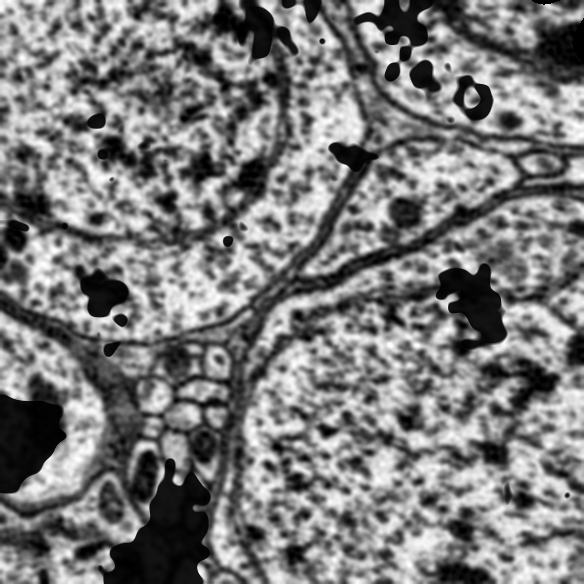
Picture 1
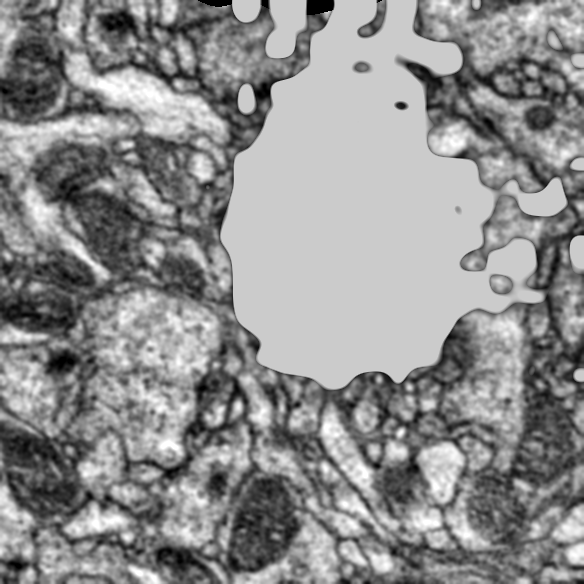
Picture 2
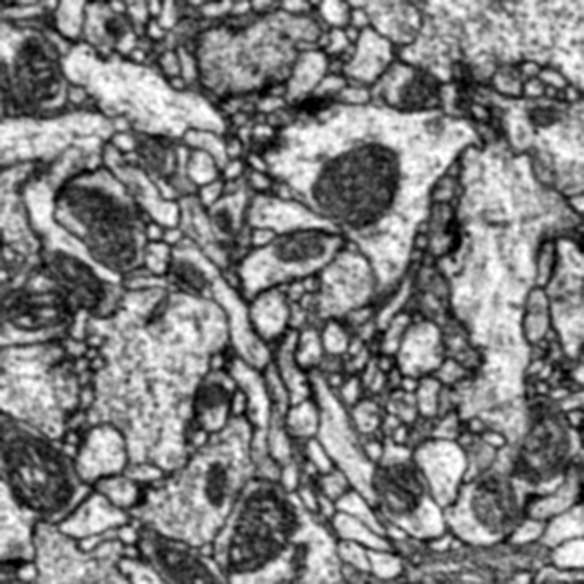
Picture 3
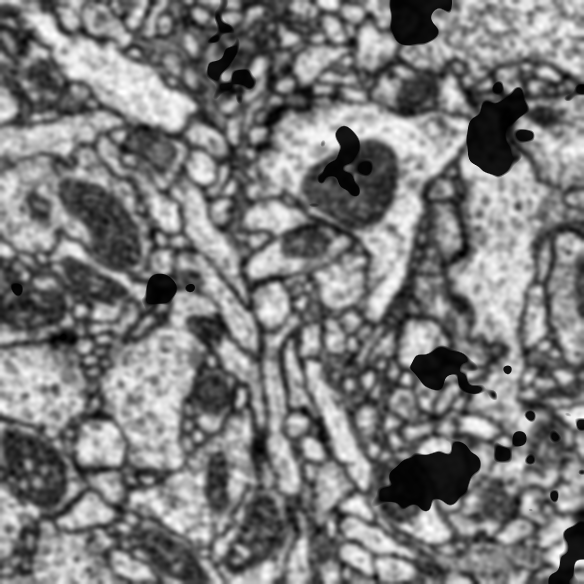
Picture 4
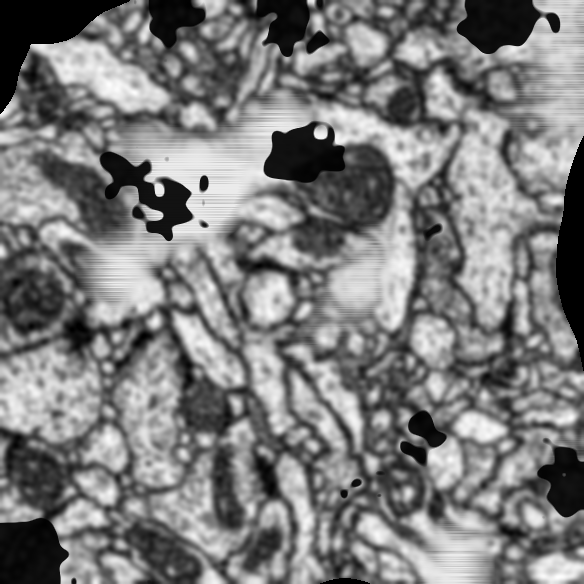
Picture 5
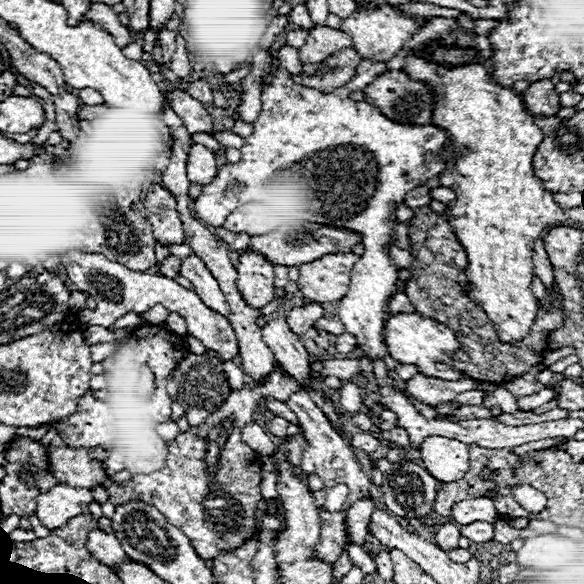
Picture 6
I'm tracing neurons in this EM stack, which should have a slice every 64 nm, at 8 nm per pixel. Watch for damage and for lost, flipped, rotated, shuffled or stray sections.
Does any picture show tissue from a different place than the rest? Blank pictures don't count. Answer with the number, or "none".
1

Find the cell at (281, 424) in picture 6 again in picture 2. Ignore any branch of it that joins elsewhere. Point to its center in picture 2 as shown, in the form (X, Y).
(304, 419)

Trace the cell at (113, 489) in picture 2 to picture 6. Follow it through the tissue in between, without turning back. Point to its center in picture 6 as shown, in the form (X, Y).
(73, 466)

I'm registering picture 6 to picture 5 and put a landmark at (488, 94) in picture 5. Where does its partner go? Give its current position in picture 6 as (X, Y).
(520, 104)

